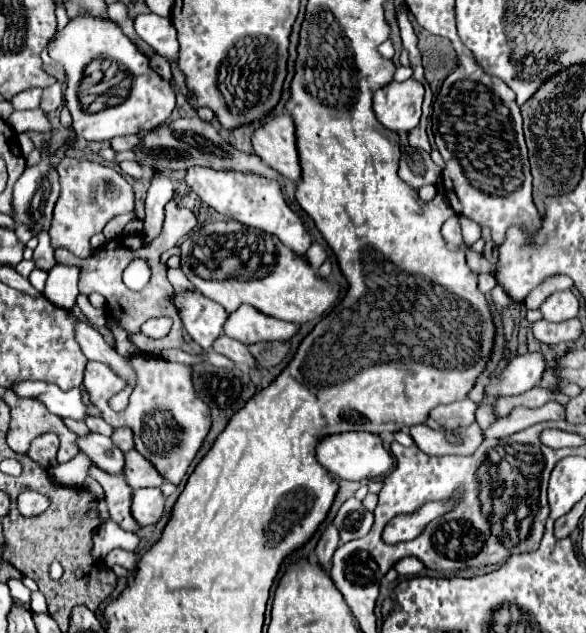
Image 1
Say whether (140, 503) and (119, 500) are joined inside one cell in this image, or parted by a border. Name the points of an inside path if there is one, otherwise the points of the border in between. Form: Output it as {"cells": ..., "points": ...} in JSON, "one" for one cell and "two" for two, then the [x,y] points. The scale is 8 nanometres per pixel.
{"cells":"two","points":[[133,490],[132,495],[130,495],[130,513],[133,515],[134,521],[137,522],[137,524],[140,525],[141,528]]}

